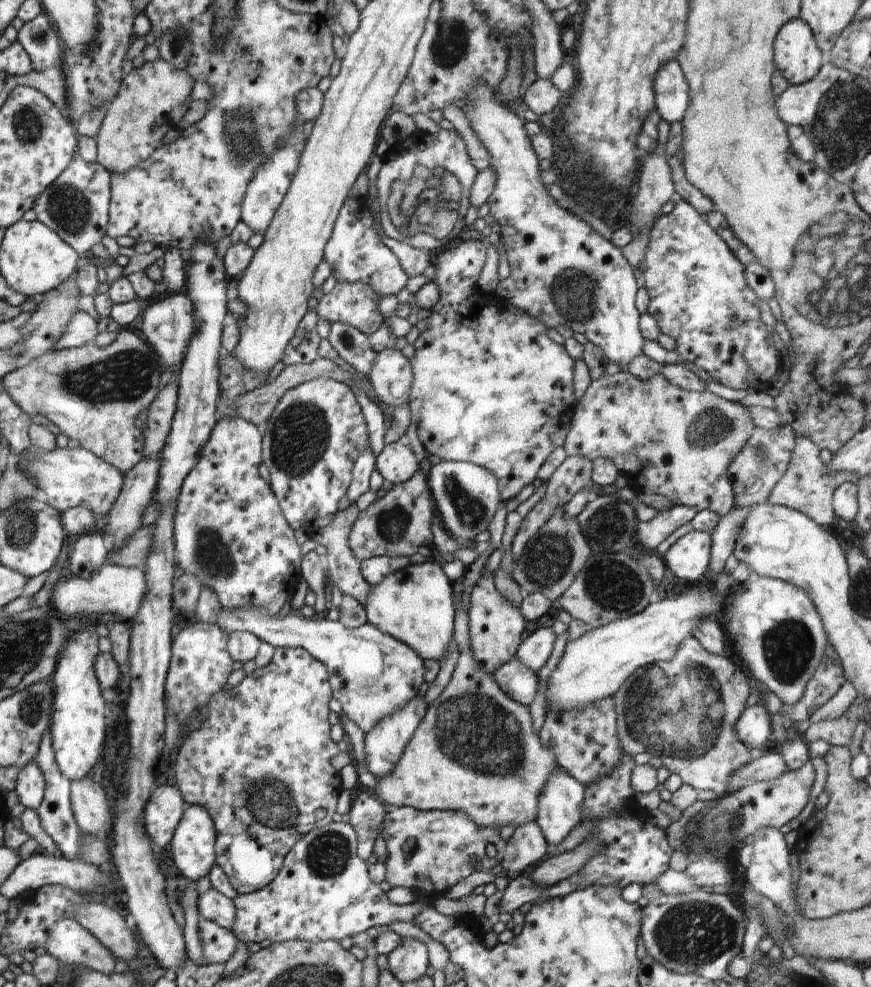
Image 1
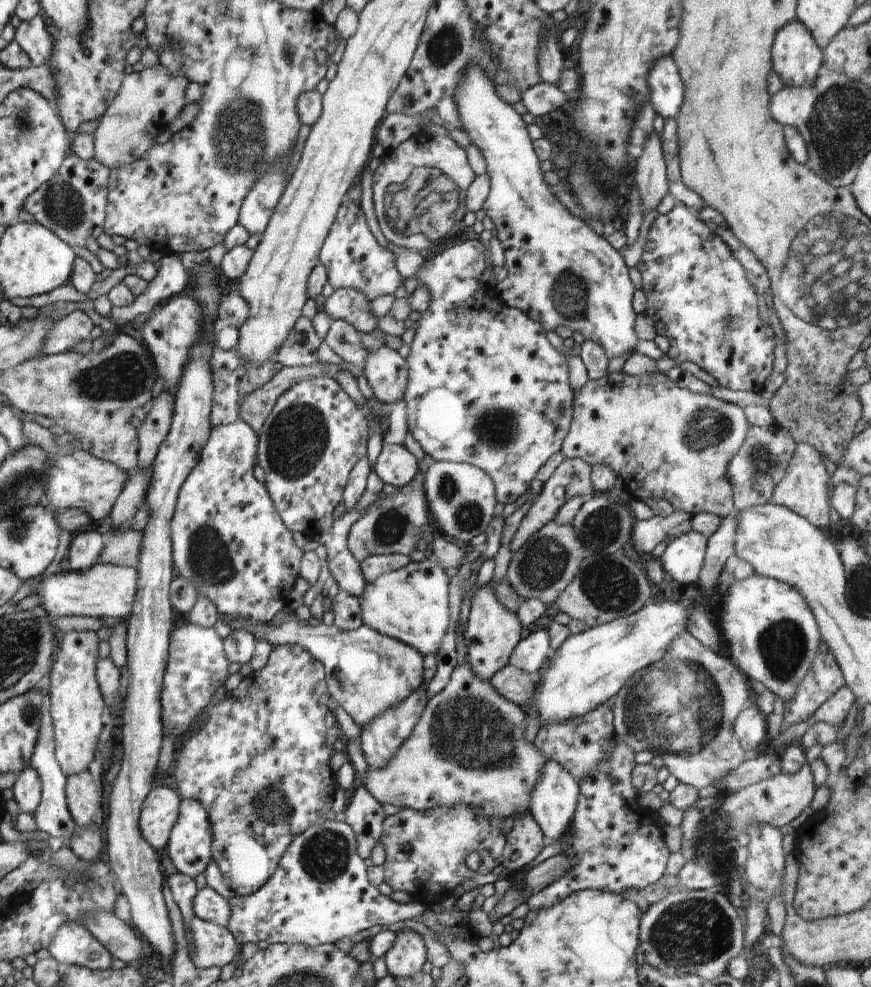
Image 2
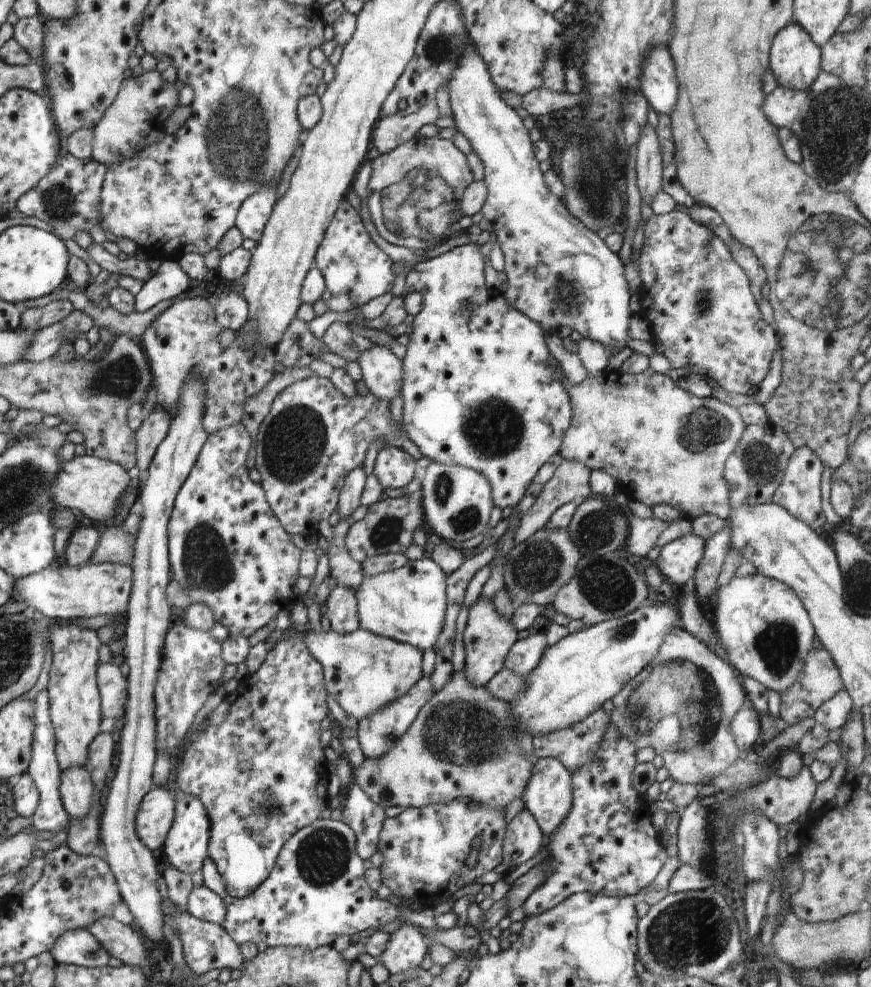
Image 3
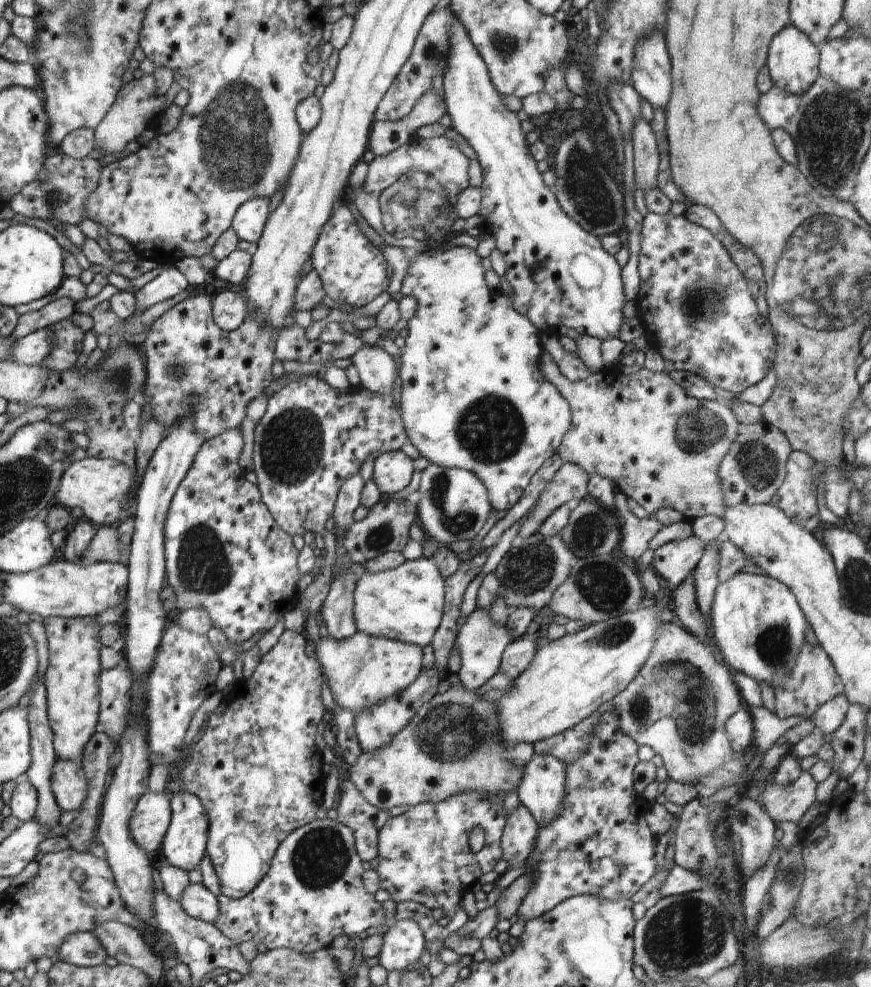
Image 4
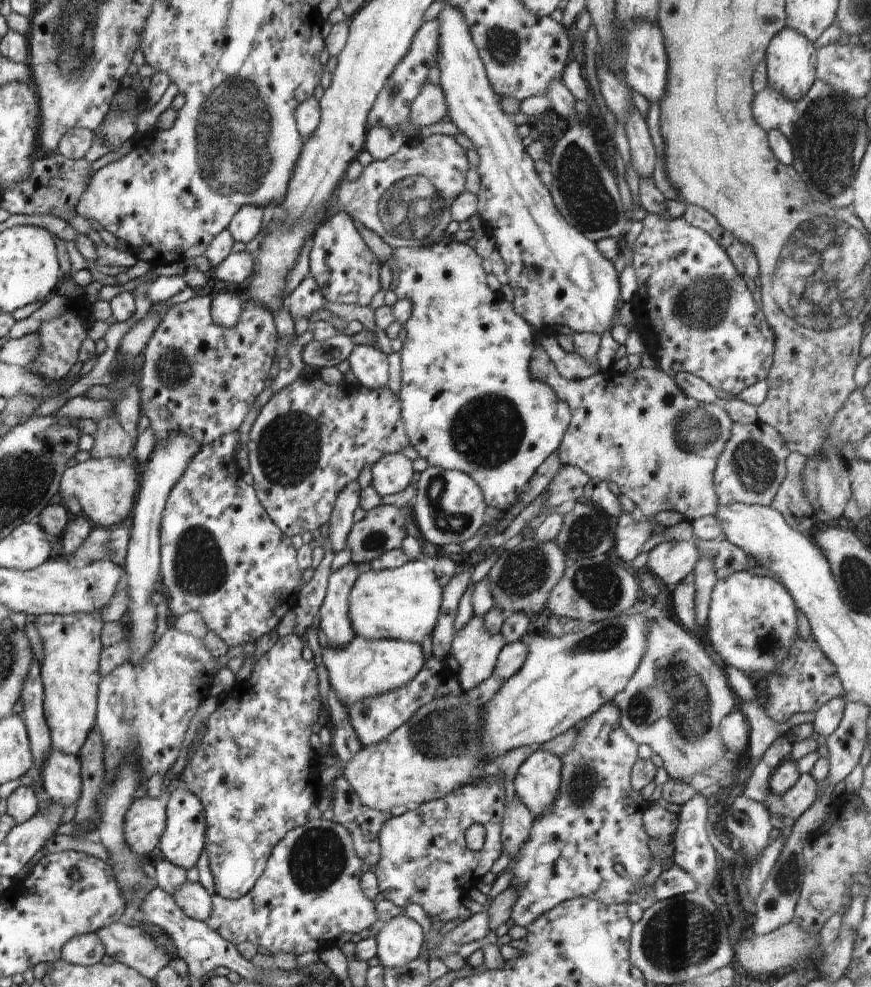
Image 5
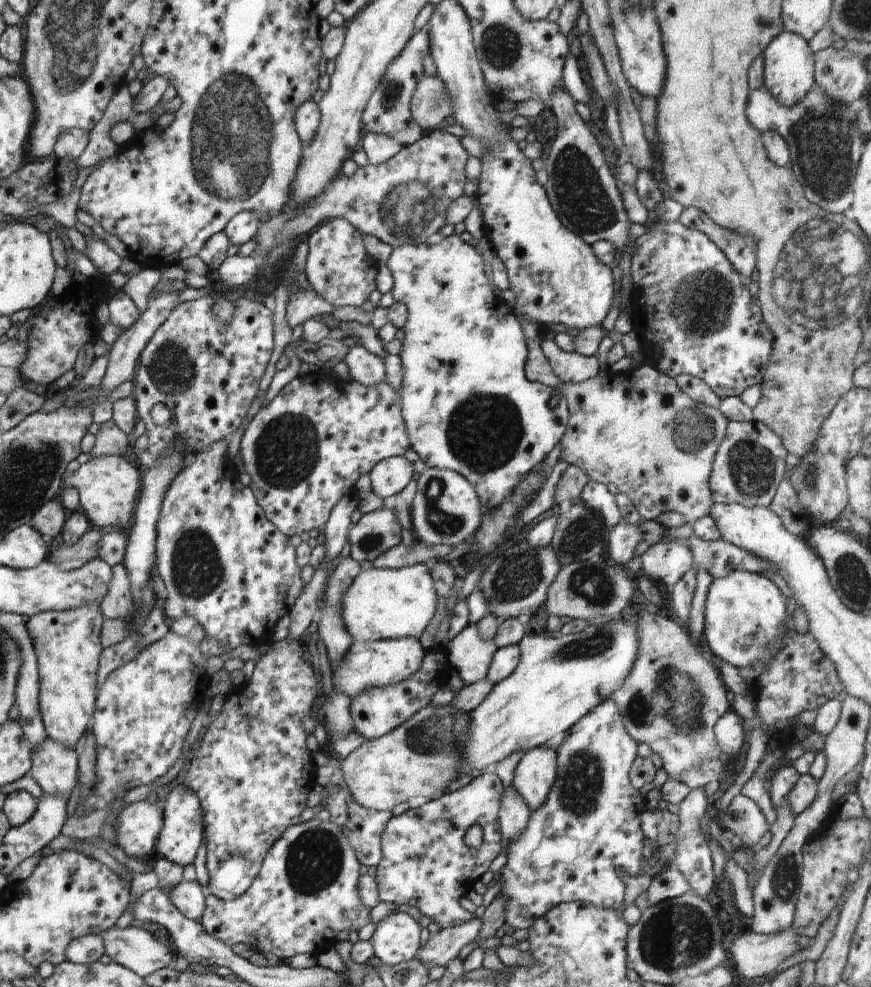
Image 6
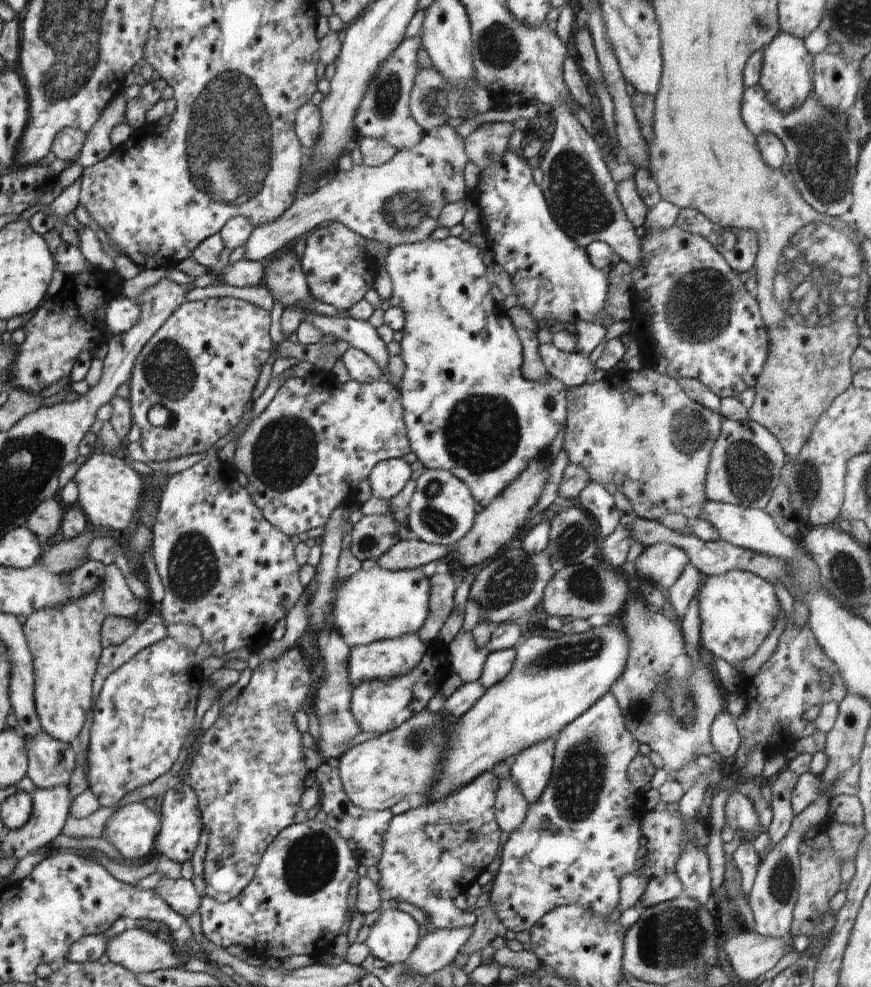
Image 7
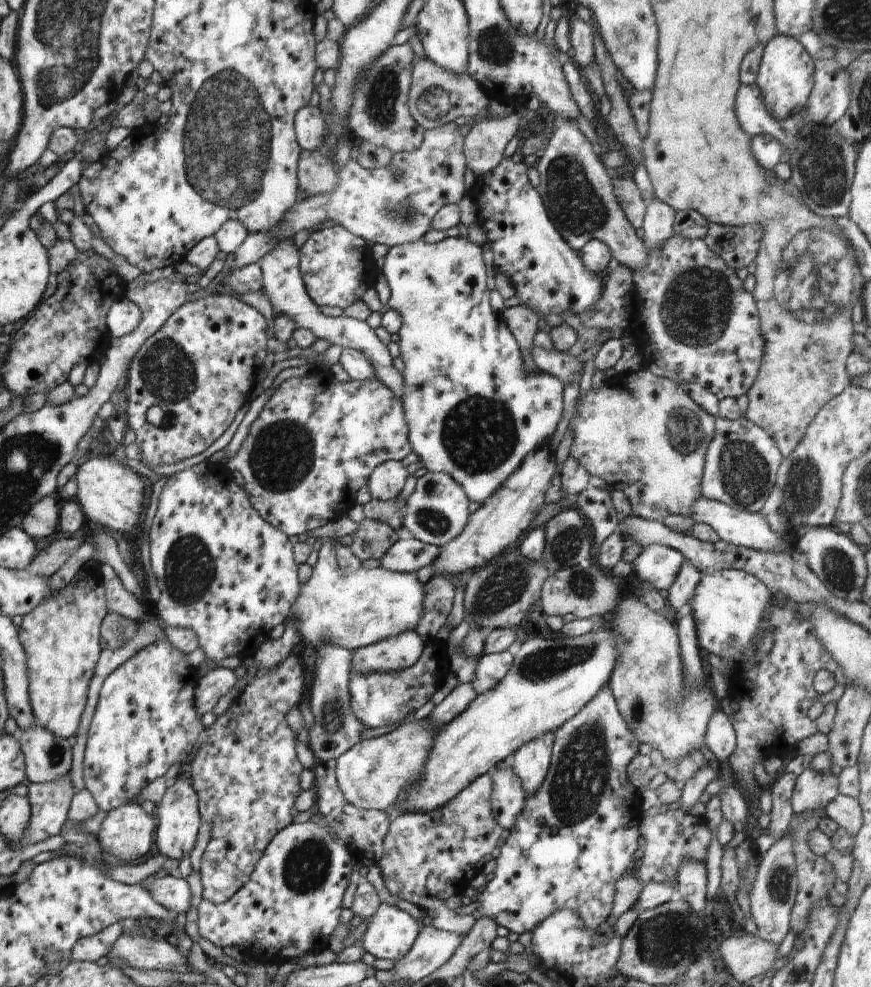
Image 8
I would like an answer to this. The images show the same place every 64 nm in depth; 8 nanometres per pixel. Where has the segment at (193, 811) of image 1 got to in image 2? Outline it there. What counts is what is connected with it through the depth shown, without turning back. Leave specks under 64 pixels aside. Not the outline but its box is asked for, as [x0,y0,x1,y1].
[167,798,213,879]

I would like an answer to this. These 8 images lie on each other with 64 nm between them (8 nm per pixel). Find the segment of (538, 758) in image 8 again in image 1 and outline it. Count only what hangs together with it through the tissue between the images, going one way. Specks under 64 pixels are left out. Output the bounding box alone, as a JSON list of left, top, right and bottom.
[535,768,585,844]

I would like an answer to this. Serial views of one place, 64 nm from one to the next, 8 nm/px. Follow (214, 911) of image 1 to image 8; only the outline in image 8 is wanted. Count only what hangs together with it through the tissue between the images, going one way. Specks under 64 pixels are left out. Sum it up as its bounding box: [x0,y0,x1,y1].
[145,874,190,914]

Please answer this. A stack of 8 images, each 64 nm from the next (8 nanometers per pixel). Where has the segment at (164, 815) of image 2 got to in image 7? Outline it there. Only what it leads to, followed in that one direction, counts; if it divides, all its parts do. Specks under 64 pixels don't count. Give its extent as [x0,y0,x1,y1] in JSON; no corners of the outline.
[103,803,160,860]

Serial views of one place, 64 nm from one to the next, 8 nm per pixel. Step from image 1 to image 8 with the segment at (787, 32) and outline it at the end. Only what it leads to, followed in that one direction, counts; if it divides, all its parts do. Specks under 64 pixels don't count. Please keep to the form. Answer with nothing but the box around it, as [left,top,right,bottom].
[755,34,815,120]

